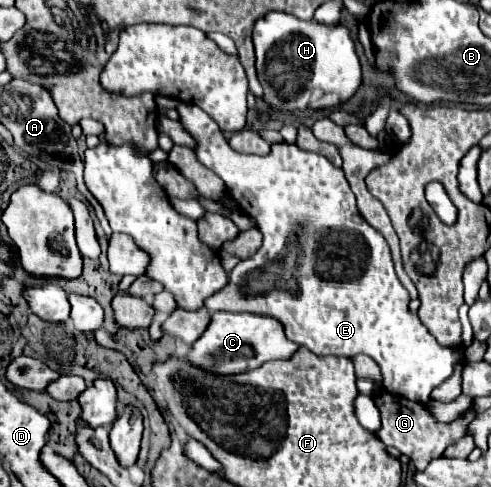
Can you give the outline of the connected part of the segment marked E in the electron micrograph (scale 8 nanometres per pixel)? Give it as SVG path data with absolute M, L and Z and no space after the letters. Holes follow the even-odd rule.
M181 102L181 104L177 106L177 112L179 112L179 122L181 122L181 126L183 126L183 128L191 134L191 138L197 142L197 146L193 148L197 160L199 160L205 168L213 170L213 172L225 182L225 188L227 188L229 196L233 198L233 202L237 204L237 208L239 208L243 214L247 214L249 218L253 218L255 224L257 224L257 228L263 232L263 246L257 250L257 254L251 256L251 258L247 258L247 260L243 260L243 262L239 262L239 264L233 268L233 272L229 274L229 284L227 284L225 288L221 288L217 294L213 294L211 298L207 298L207 300L205 300L205 308L207 308L209 312L227 310L227 312L255 312L255 314L275 316L275 320L279 320L279 322L283 324L287 338L289 338L291 342L299 344L299 346L309 348L315 356L329 356L329 354L335 354L335 356L353 358L353 356L357 356L357 354L367 354L367 356L371 356L371 358L379 364L381 374L383 374L382 385L387 392L395 392L397 396L403 396L403 398L407 398L407 400L415 400L415 402L419 402L419 404L427 404L431 390L433 390L435 386L439 386L443 380L447 380L447 378L453 374L455 358L457 358L457 362L461 362L461 360L465 360L465 356L463 356L461 350L457 350L457 354L455 354L455 348L443 348L443 346L439 346L437 340L435 340L435 338L427 332L427 328L421 324L421 320L419 320L415 314L409 312L409 308L407 308L407 304L409 304L409 294L407 294L407 290L401 286L401 282L399 282L399 278L397 278L397 274L395 274L395 270L393 270L389 246L387 246L385 238L383 238L375 228L371 228L371 226L363 220L363 216L359 214L359 210L357 210L357 206L355 206L355 196L353 196L353 192L351 192L351 188L349 188L349 184L347 184L347 180L345 180L343 170L341 170L341 168L335 168L323 154L305 152L305 150L301 150L301 148L297 148L297 146L293 146L293 144L273 144L269 156L237 154L237 152L233 152L233 148L229 146L229 142L225 140L225 136L223 136L221 130L217 128L217 124L215 124L203 110L199 110L195 104L185 104L185 102ZM287 248L289 248L289 276L287 276L285 262L283 262L285 250L287 250Z

